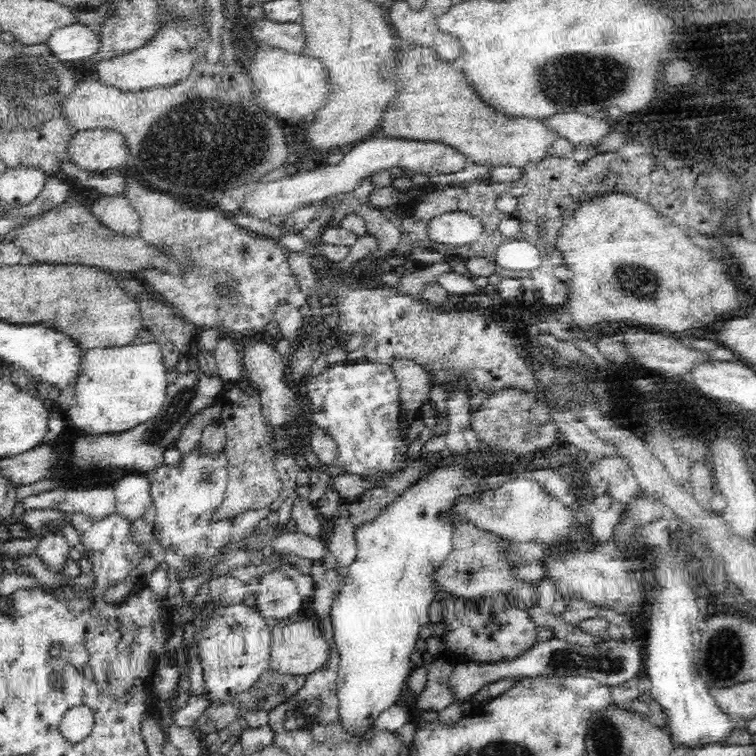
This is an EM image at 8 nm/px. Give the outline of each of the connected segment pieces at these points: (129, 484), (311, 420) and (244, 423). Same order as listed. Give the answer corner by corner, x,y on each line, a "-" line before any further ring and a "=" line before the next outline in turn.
124,476
116,488
116,512
132,522
142,518
144,510
152,506
152,482
148,476
=
342,360
336,364
328,364
318,376
306,376
306,410
308,410
308,424
312,428
324,430
334,446
336,446
336,458
334,466
338,466
344,474
354,474
360,478
372,478
374,484
370,490
380,488
382,482
404,470
408,464
408,428
402,428
400,424
400,384
396,380
396,374
392,366
388,364
370,364
364,360
352,362
=
234,388
224,392
218,398
218,404
222,404
224,412
220,422
226,428
228,442
224,446
224,452
228,456
228,490
224,504
216,510
214,518
236,518
250,510
262,510
278,500
284,484
278,476
278,468
274,462
276,450
272,444
272,426
266,424
266,418
262,414
262,398
256,392
256,396
244,394
242,388

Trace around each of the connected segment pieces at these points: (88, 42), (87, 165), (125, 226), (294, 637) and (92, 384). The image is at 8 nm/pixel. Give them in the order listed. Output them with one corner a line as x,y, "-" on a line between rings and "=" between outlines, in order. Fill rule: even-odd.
78,22
74,26
58,28
56,32
52,32
46,44
50,52
54,54
54,58
70,64
70,62
94,56
98,52
100,36
92,26
=
88,130
78,132
68,144
68,158
72,164
86,172
112,172
116,166
126,166
128,144
120,132
114,130
=
120,194
96,198
88,212
100,222
100,226
114,230
122,236
134,236
140,232
140,218
134,206
=
320,618
318,620
284,620
284,622
272,622
272,630
274,630
274,650
272,650
272,670
280,672
280,674
288,674
288,676
310,676
314,672
318,672
332,656
334,644
332,640
326,640
326,636
322,634
322,626
320,626
=
156,342
128,344
116,348
92,348
82,358
74,402
64,410
70,426
90,436
122,434
160,414
168,396
168,368

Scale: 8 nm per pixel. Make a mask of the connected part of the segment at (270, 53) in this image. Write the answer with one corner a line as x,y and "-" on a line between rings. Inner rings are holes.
268,48
264,52
260,50
248,68
256,90
254,102
266,112
278,118
292,118
292,124
298,124
304,116
318,112
326,104
330,94
330,80
324,74
324,66
326,64
322,60
314,60
312,56
284,52
280,48

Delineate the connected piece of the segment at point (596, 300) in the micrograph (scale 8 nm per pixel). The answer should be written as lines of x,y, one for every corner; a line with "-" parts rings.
608,194
606,198
598,196
592,198
590,202
582,202
574,212
574,218
562,226
562,234
558,234
558,250
564,254
566,258
566,268
572,268
576,272
576,278
570,282
570,306
572,306
572,316
576,320
576,326
586,328
586,326
594,326
596,322
630,322
636,326
652,326
652,332
662,332
662,334
676,334
676,332
686,332
686,330
694,330
694,328
710,328
716,326
718,322
726,322
730,316
734,316
740,308
746,308
748,304
742,302
744,300
744,292
738,288
738,284
734,282
734,278
728,274
728,270
724,268
726,262
710,256
710,250
704,242
700,240
692,240
690,234
676,226
670,218
666,218
664,214
658,214
652,206
632,198
632,196
624,196
624,194

